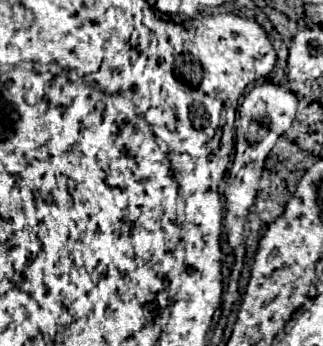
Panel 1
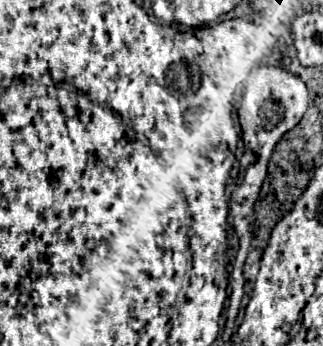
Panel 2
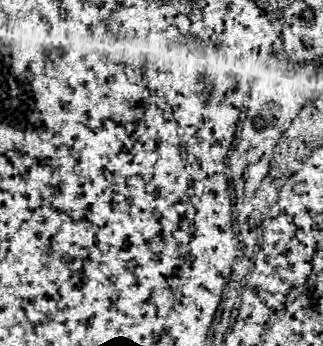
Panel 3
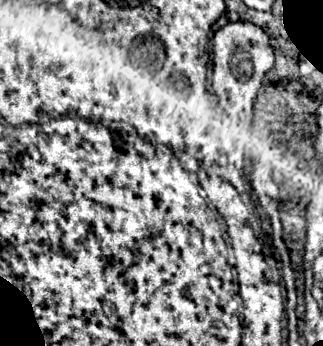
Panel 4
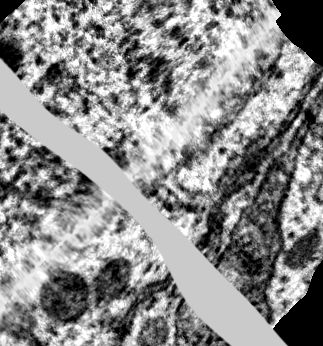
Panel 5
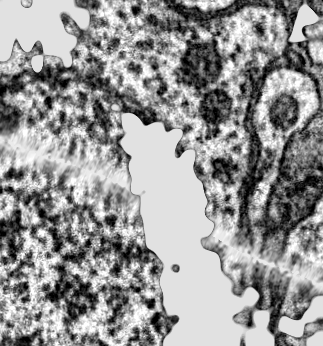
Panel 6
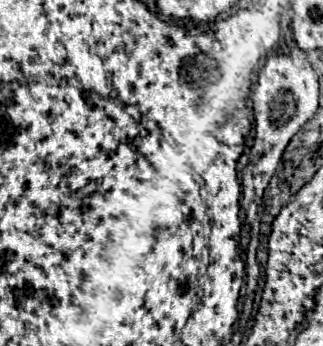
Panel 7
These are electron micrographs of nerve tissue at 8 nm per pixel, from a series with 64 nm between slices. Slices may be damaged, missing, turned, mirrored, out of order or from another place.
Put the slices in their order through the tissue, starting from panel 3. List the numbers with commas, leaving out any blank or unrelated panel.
3, 1, 7, 2, 6, 5, 4

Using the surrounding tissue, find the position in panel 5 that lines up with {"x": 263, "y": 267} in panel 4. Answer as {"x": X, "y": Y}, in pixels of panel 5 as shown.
{"x": 260, "y": 129}

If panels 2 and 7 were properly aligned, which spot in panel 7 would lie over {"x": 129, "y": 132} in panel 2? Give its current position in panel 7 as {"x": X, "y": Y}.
{"x": 140, "y": 126}

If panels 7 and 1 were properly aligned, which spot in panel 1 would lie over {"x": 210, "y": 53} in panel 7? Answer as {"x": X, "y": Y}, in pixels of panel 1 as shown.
{"x": 194, "y": 50}

